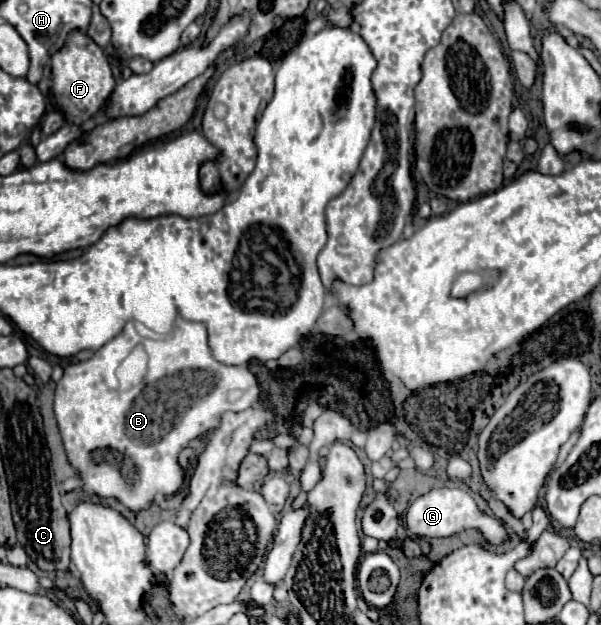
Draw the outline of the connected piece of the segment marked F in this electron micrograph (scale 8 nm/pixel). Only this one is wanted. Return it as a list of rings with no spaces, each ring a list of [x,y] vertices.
[[[72,30],[64,42],[64,46],[52,54],[52,94],[54,100],[64,114],[64,118],[72,124],[82,124],[90,120],[102,104],[108,100],[110,92],[114,90],[116,82],[112,78],[112,70],[108,58],[104,56],[102,48],[90,40],[80,30]]]

